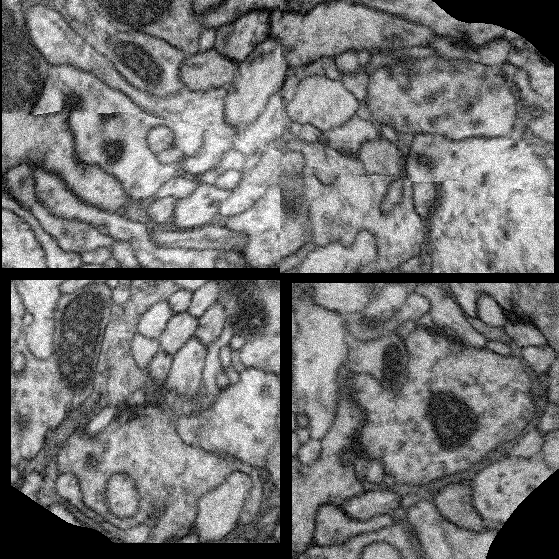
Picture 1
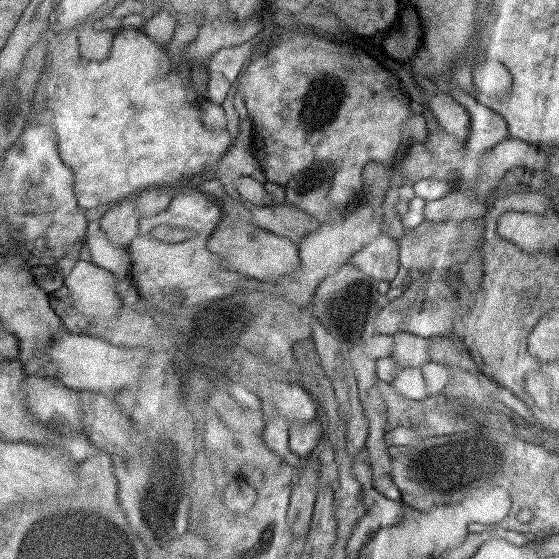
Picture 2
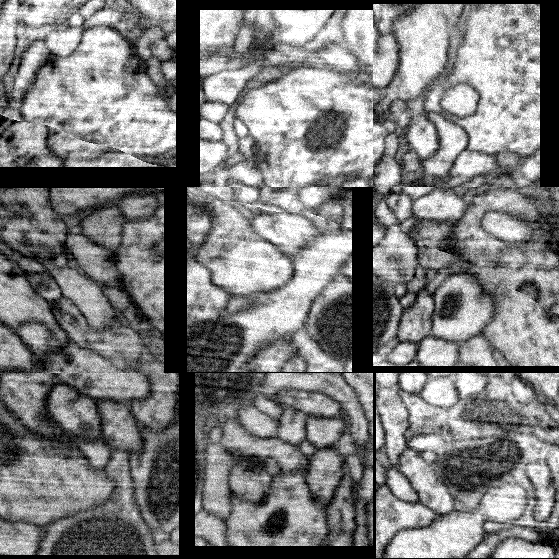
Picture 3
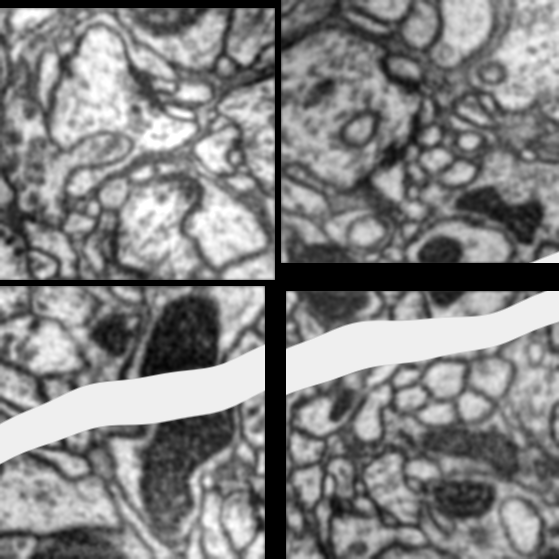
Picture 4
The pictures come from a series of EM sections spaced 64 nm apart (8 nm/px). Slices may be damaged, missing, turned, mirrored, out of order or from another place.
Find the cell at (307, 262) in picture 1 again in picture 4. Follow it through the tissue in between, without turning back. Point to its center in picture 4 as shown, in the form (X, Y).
(224, 224)

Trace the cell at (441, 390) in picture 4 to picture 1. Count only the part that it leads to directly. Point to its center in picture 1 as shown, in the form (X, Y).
(180, 327)

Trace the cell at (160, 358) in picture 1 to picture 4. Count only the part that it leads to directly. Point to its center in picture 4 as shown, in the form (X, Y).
(492, 377)

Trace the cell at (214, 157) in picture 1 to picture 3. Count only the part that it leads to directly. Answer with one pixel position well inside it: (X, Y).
(236, 439)

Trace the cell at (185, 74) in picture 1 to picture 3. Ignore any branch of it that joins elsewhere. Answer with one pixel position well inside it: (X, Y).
(119, 427)

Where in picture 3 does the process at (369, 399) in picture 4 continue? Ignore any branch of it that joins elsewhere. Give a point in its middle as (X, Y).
(395, 416)

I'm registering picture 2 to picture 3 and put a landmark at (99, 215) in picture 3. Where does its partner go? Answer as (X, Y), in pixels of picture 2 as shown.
(121, 207)

